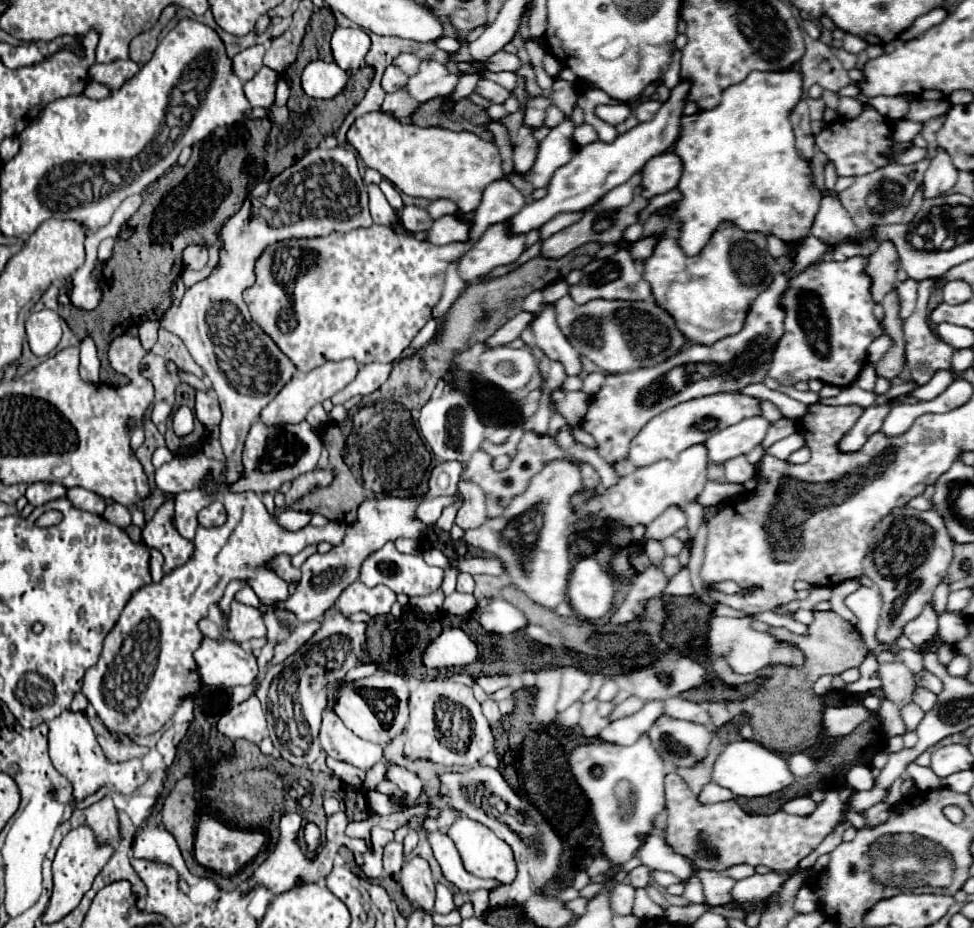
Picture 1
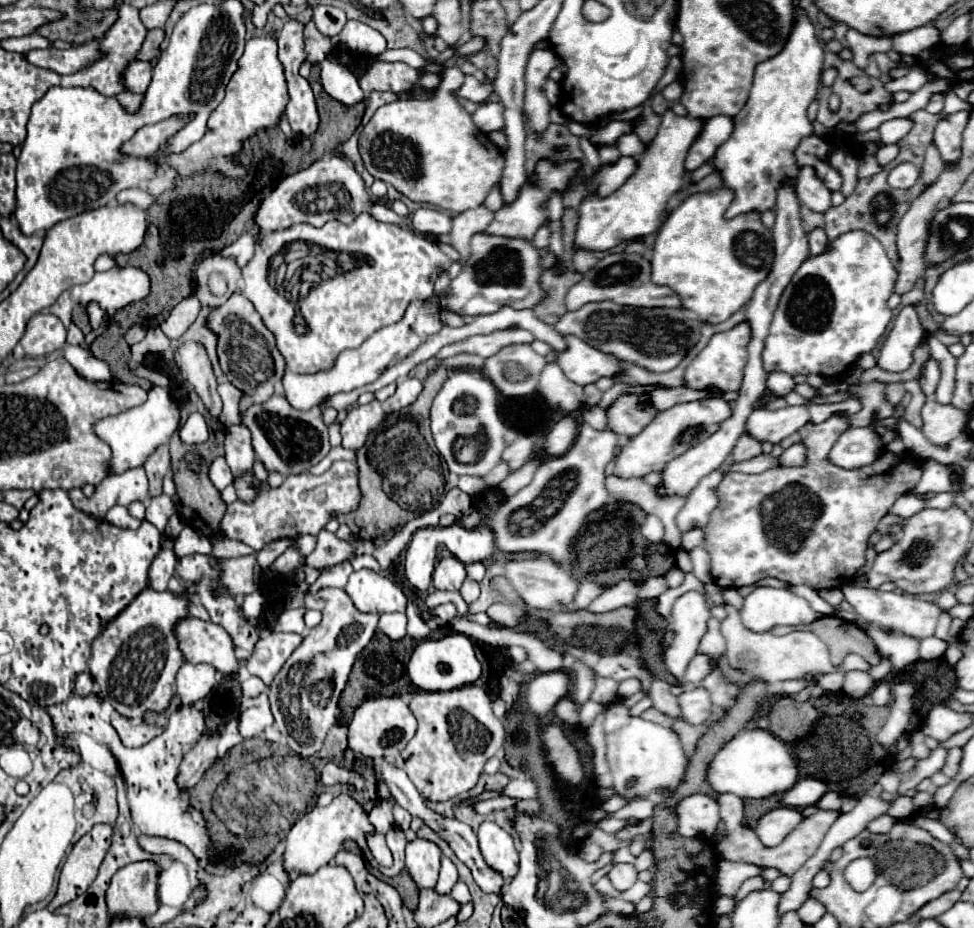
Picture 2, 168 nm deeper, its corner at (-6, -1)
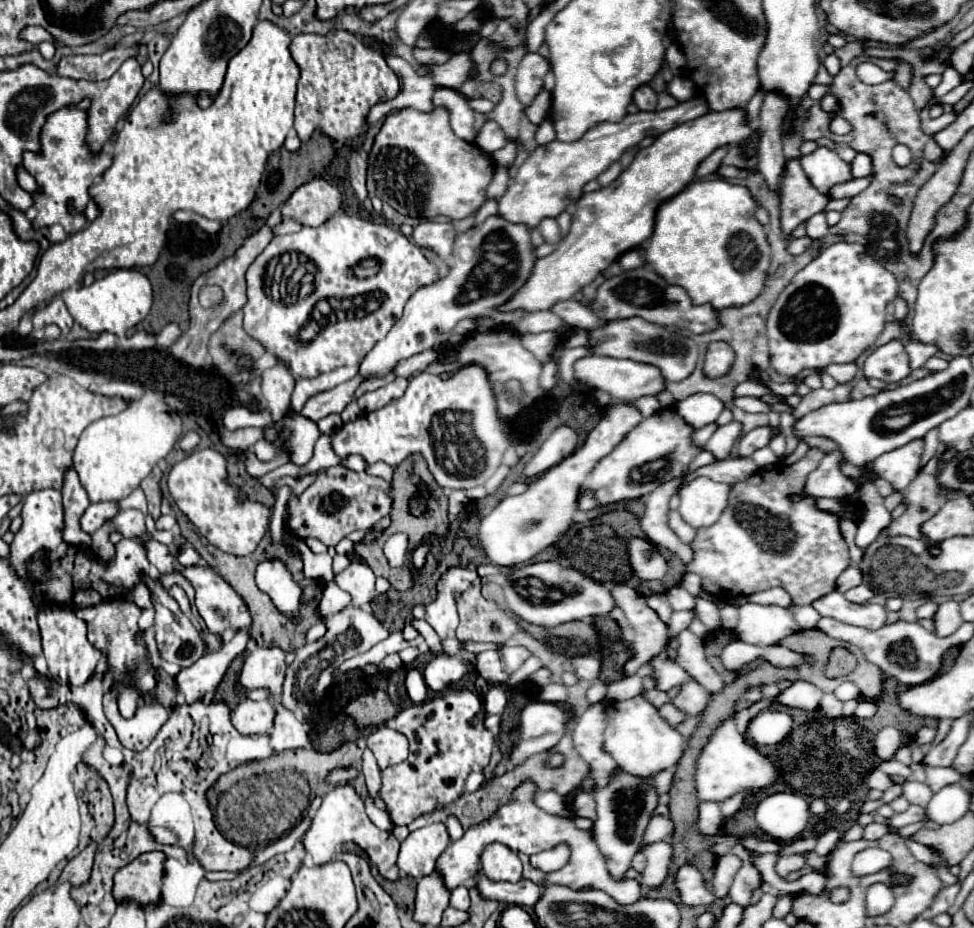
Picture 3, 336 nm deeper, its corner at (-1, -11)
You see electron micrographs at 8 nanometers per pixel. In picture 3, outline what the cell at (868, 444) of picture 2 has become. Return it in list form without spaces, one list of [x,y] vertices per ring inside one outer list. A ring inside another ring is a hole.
[[[840,451],[824,455],[822,463],[808,475],[804,493],[810,497],[834,497],[834,499],[846,499],[848,495],[856,493],[860,489],[860,483],[842,475],[840,461],[842,461]]]

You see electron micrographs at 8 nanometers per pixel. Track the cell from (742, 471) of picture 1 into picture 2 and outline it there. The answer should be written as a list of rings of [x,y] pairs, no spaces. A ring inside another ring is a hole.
[[[743,435],[737,441],[737,445],[733,447],[733,451],[731,451],[731,457],[733,457],[735,463],[749,461],[749,459],[753,459],[757,455],[761,455],[761,443],[759,441],[753,441],[749,435]]]

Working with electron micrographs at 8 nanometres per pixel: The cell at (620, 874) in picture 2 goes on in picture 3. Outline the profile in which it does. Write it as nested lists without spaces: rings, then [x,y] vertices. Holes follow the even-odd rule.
[[[616,767],[610,777],[610,783],[606,787],[594,787],[592,795],[596,801],[596,821],[592,827],[594,839],[602,855],[606,857],[610,875],[622,879],[624,871],[630,867],[630,861],[640,847],[640,839],[646,831],[650,817],[658,807],[660,795],[654,787],[654,777],[636,777]]]

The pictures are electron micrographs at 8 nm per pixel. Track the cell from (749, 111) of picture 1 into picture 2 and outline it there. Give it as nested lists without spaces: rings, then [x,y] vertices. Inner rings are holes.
[[[797,7],[797,21],[785,49],[777,57],[757,65],[749,99],[733,117],[733,133],[709,159],[709,165],[721,177],[723,187],[735,193],[733,203],[725,211],[725,219],[753,211],[773,211],[777,203],[777,189],[785,179],[797,179],[799,165],[795,149],[803,137],[813,135],[813,125],[807,119],[807,107],[817,95],[821,71],[823,49],[815,37],[815,27]]]

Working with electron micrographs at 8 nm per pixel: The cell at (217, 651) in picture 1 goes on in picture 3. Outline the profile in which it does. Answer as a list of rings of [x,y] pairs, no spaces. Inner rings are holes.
[[[148,573],[142,575],[140,579],[148,589],[150,589],[150,597],[152,597],[152,605],[154,605],[154,611],[156,611],[156,617],[154,617],[154,631],[156,631],[156,643],[158,643],[158,651],[160,651],[160,657],[164,661],[170,661],[170,663],[176,663],[180,667],[190,667],[194,665],[194,661],[198,661],[204,653],[206,653],[206,645],[200,637],[200,631],[192,625],[192,621],[180,611],[178,603],[168,595],[168,591],[162,587],[160,579],[154,579],[150,577]]]

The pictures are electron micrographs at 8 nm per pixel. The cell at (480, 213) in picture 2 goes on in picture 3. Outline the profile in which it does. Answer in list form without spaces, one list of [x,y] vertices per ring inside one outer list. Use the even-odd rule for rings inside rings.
[[[488,199],[482,207],[480,207],[480,211],[476,213],[476,221],[474,223],[480,223],[480,219],[486,219],[488,215],[496,215],[498,213],[498,201],[496,199]]]

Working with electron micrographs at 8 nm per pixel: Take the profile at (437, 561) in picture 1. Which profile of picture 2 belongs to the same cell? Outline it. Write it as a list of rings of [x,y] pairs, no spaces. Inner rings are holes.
[[[471,563],[471,565],[465,565],[465,569],[467,569],[467,579],[481,583],[481,579],[485,575],[485,565],[483,563]]]

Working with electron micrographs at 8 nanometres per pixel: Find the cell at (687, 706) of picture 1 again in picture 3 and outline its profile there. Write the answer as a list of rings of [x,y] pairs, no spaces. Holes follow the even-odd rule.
[[[686,681],[680,693],[672,701],[678,709],[686,711],[688,715],[700,715],[708,705],[708,691],[698,681]]]

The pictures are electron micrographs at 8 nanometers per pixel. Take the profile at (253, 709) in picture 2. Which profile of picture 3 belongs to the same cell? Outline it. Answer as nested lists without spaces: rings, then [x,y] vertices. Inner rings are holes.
[[[244,699],[232,711],[232,725],[244,735],[268,733],[274,725],[274,717],[276,709],[270,701]]]

